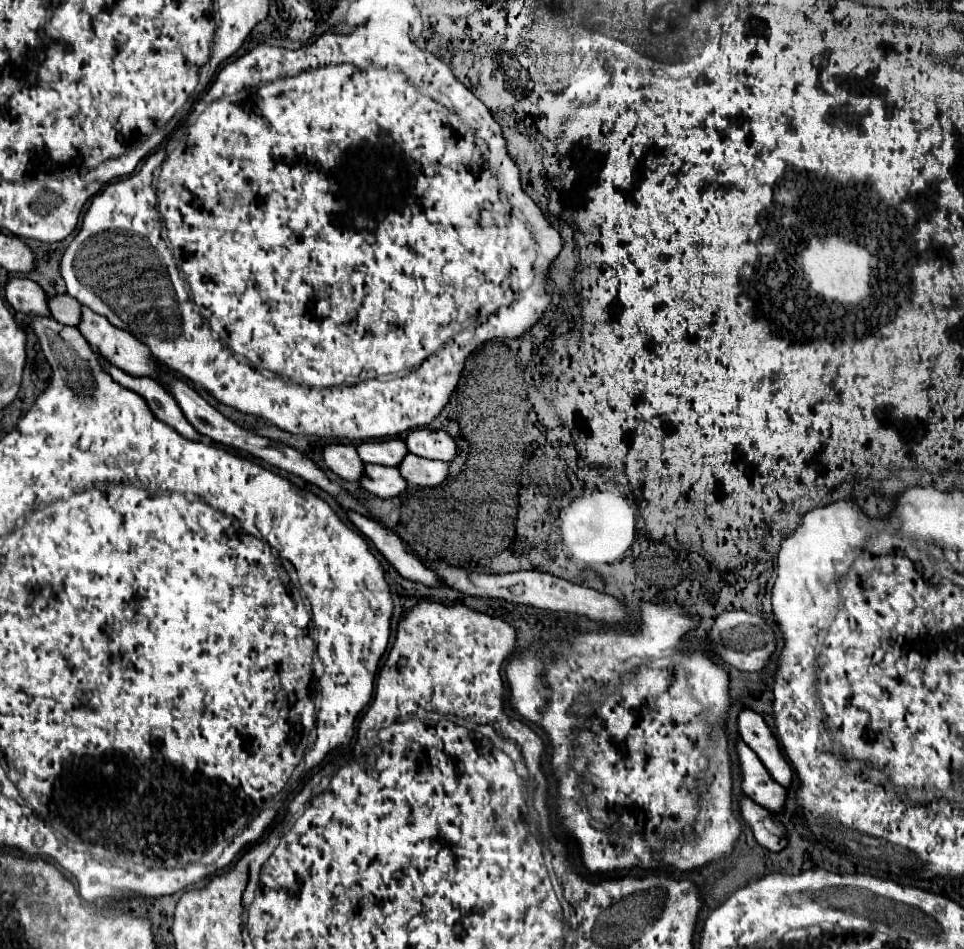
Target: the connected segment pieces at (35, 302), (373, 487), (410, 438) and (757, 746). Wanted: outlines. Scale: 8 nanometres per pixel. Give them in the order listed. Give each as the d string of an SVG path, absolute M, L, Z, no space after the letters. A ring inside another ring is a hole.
M27 277L9 279L5 285L5 297L15 311L33 317L51 317L45 291Z
M365 465L365 475L361 479L361 485L381 497L381 499L391 499L401 495L407 489L407 481L399 475L397 467L379 467L379 465Z
M415 429L405 439L411 453L425 457L425 459L439 459L439 461L453 461L457 455L455 439L445 431L431 431L431 429Z
M745 709L739 715L739 735L745 741L747 747L751 747L757 757L761 759L761 763L767 767L767 771L771 773L771 777L781 783L783 787L791 787L793 783L793 769L791 765L785 761L781 747L773 735L773 731L765 725L763 717Z

